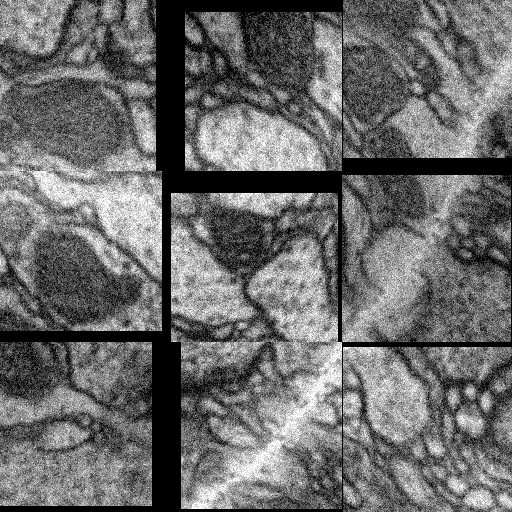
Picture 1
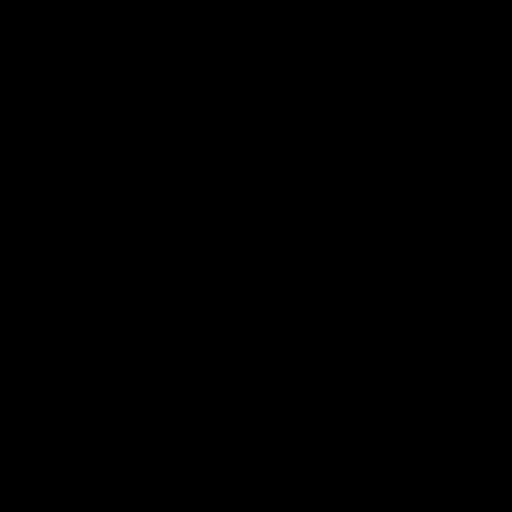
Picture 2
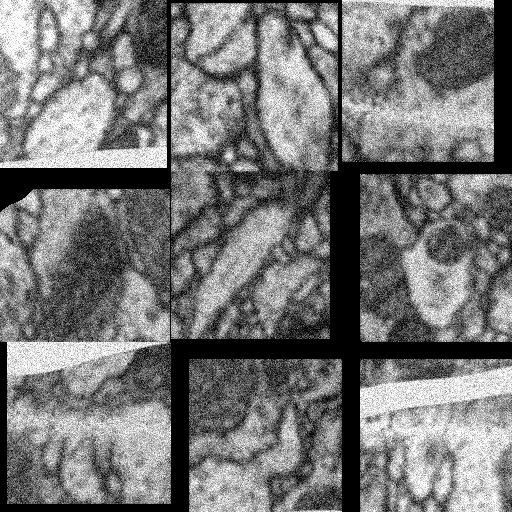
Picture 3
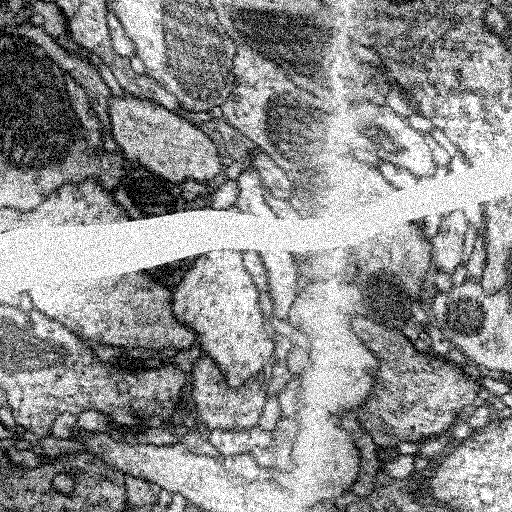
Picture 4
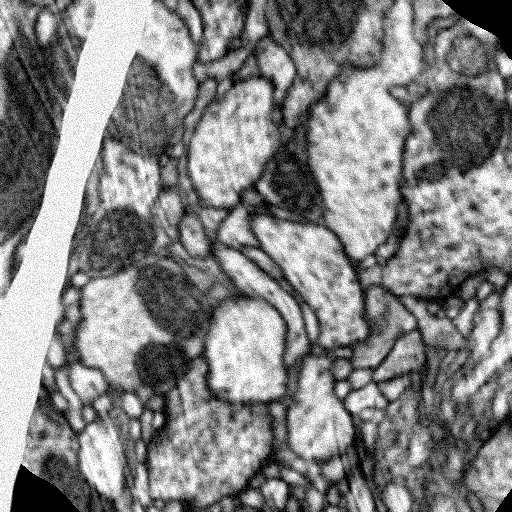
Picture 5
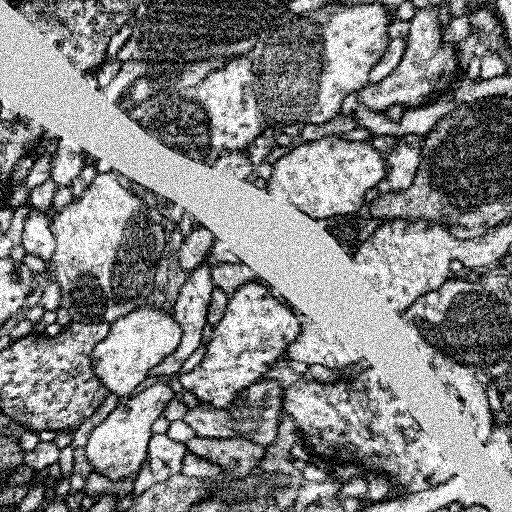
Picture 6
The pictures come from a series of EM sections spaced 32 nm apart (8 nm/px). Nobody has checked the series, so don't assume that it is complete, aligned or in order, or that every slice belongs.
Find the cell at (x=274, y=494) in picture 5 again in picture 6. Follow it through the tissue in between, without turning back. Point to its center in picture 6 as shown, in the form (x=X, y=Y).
(x=44, y=455)

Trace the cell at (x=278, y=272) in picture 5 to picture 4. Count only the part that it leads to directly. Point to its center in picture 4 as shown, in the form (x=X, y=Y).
(x=252, y=264)

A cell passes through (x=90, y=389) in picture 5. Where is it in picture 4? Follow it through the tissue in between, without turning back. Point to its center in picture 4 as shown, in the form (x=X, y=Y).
(x=447, y=249)

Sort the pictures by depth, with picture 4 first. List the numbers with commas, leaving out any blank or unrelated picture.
4, 3, 1, 6, 5

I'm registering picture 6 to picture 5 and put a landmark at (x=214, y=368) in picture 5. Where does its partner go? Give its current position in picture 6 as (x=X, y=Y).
(x=109, y=338)

